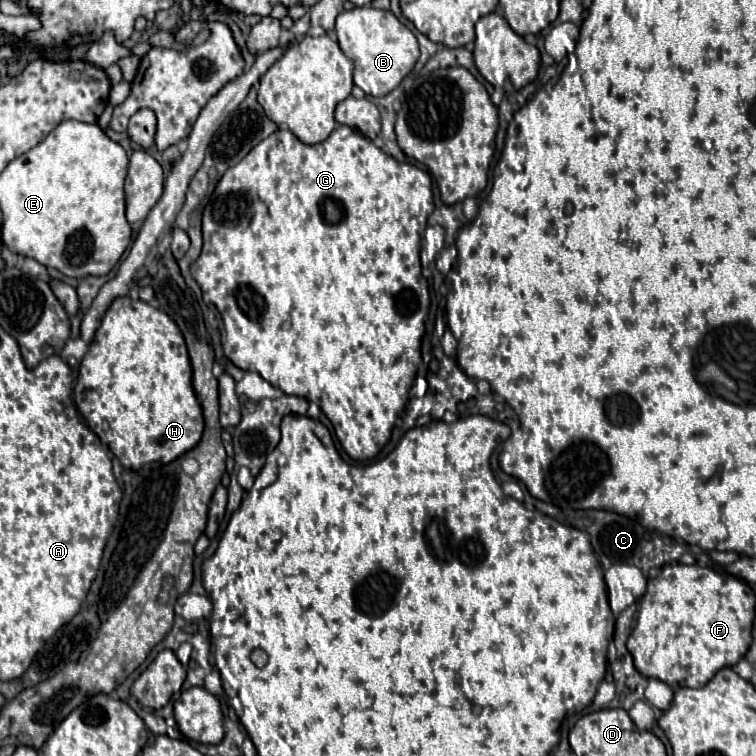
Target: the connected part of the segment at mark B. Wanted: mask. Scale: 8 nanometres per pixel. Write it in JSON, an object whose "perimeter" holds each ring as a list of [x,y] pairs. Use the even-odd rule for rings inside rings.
{"perimeter":[[[361,6],[345,10],[337,16],[337,42],[343,54],[353,60],[353,82],[369,96],[385,96],[413,70],[419,58],[419,44],[415,34],[403,26],[389,10]]]}

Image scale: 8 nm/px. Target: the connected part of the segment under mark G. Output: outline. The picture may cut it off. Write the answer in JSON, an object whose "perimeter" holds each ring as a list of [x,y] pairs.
{"perimeter":[[[349,126],[335,128],[325,142],[313,146],[299,142],[291,130],[281,128],[267,138],[267,144],[265,140],[259,142],[237,166],[229,168],[221,176],[211,204],[213,206],[205,206],[203,210],[203,250],[191,264],[191,274],[203,292],[203,302],[221,322],[219,330],[225,356],[241,370],[261,374],[269,384],[281,388],[285,394],[303,396],[309,402],[315,402],[331,420],[343,450],[351,459],[357,462],[374,459],[389,442],[395,420],[405,410],[417,366],[421,364],[421,338],[425,332],[423,322],[429,310],[429,286],[421,276],[419,248],[425,220],[435,208],[429,174],[409,162],[397,162],[393,156],[377,148],[367,136],[351,130]]]}

